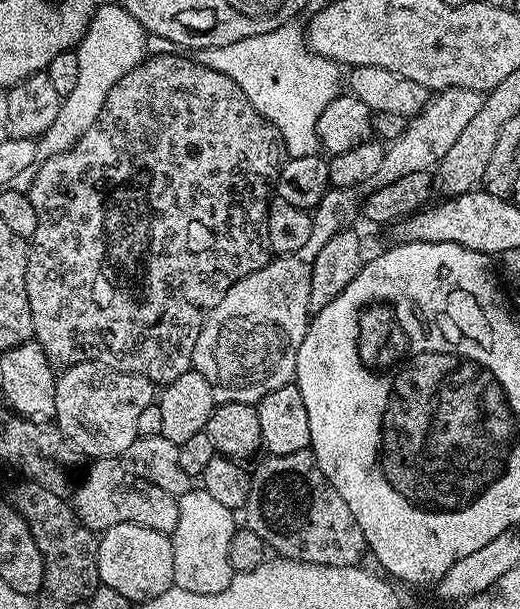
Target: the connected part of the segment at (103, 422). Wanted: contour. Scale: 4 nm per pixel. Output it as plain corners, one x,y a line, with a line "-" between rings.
74,364
57,375
54,424
69,445
87,458
120,458
136,440
139,415
157,396
157,385
145,376
116,372
103,364

